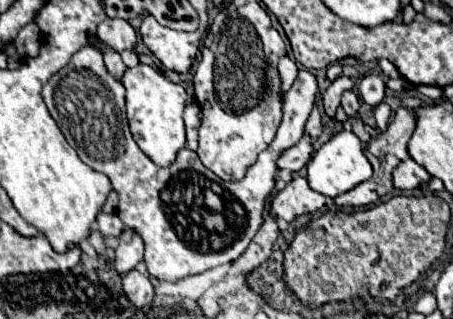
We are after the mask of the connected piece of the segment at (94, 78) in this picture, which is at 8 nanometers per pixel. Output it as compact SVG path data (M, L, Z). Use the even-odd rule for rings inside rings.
M85 47L79 53L75 53L75 57L69 61L67 67L63 67L59 73L55 73L55 77L51 77L51 81L43 87L43 99L47 103L47 109L51 113L51 117L55 117L57 125L61 127L63 135L67 137L69 145L79 153L81 161L87 163L91 169L105 173L111 183L113 189L119 193L119 207L117 213L121 217L121 221L125 223L125 227L135 229L143 241L145 241L145 263L147 263L147 271L149 275L157 277L159 281L179 281L187 275L195 275L195 273L203 273L207 269L213 269L217 265L223 263L231 263L235 261L251 243L251 239L255 237L255 233L259 231L259 227L263 225L263 209L265 209L265 201L271 195L271 191L275 189L275 179L277 179L277 159L281 157L281 153L293 145L299 143L299 139L305 133L305 121L311 113L311 107L315 103L315 95L317 95L317 79L313 73L301 69L297 79L293 81L291 89L285 93L285 101L283 101L283 121L277 129L275 139L271 141L271 145L259 155L257 163L247 171L247 175L241 181L229 181L225 183L223 179L219 179L215 173L211 173L197 157L195 151L183 147L175 159L175 165L171 167L157 167L133 141L133 135L129 131L127 125L127 115L125 115L125 87L115 81L105 65L103 65L103 57L97 49ZM207 193L223 193L223 209L211 209L207 205Z

